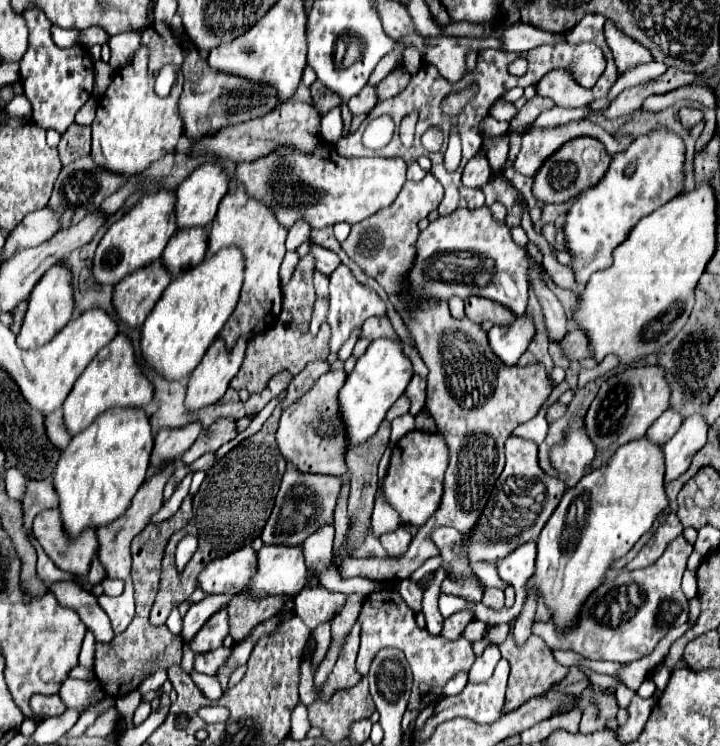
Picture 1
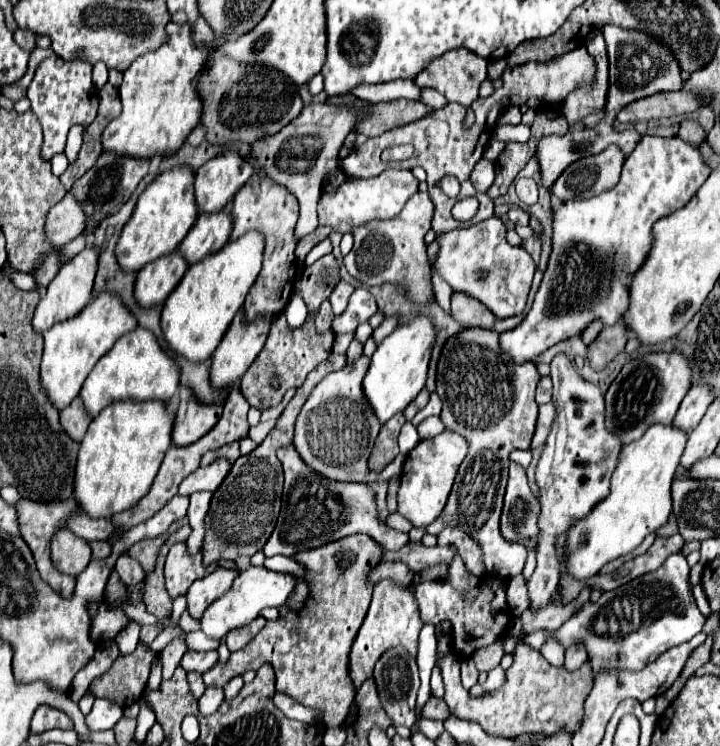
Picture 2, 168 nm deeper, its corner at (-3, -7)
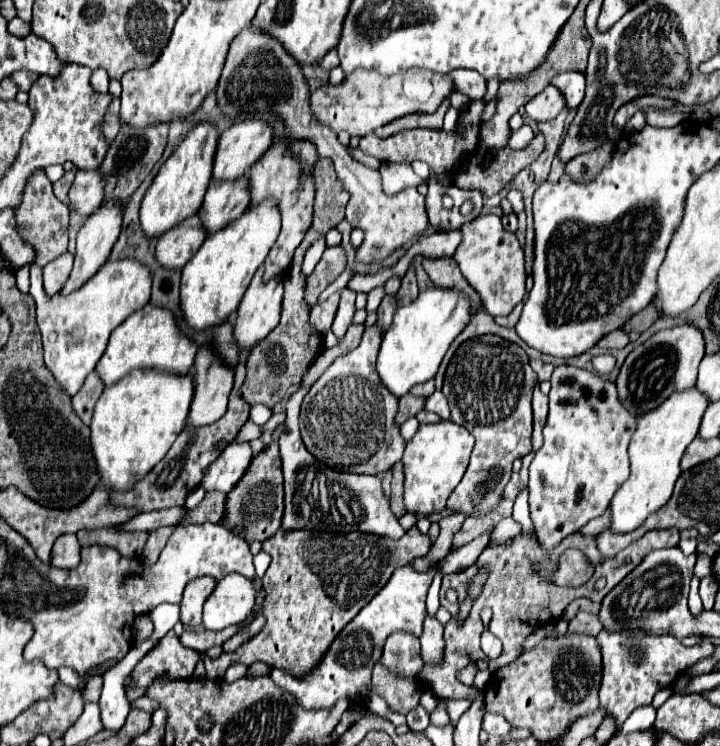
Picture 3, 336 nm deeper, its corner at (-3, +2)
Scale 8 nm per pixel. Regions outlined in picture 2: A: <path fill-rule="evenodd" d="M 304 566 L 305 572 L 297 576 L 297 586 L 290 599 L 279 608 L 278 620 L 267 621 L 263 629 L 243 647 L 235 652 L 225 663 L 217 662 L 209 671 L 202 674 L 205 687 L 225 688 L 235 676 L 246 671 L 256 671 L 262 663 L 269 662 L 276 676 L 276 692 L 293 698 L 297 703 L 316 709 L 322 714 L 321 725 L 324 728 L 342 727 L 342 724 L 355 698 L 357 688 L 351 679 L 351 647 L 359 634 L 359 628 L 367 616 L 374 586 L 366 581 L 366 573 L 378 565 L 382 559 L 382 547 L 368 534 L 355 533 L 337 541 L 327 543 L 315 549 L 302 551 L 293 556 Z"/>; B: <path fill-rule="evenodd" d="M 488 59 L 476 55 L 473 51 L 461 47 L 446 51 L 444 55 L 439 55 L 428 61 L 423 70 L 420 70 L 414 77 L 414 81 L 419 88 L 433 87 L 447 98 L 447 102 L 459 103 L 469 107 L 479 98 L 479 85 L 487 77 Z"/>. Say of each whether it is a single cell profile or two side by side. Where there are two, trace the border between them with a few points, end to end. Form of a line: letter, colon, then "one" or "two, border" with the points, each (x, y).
A: one
B: one

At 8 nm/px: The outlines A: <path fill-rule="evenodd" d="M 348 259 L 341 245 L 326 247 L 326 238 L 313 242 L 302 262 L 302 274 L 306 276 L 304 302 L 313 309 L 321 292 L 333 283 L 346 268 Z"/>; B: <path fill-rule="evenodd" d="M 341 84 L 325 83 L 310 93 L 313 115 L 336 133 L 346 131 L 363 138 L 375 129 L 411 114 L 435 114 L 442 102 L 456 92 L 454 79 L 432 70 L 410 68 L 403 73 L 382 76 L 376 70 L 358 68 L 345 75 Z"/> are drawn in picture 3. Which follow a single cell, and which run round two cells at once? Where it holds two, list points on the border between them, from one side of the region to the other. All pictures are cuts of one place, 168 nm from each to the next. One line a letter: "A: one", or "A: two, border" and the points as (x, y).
A: two, border (326, 247), (312, 271), (306, 277)
B: one

